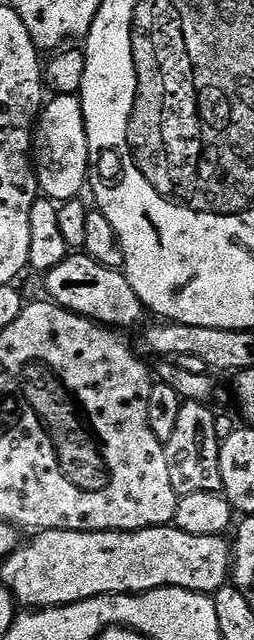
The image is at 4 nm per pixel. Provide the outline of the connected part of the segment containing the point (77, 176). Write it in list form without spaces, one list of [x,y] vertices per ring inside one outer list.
[[[54,95],[44,103],[32,137],[32,163],[40,191],[54,202],[78,197],[88,179],[88,138],[83,103],[76,95]]]

